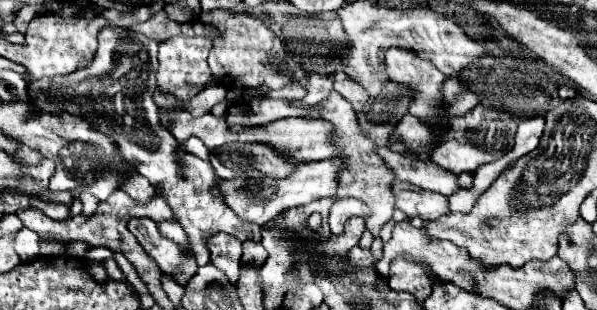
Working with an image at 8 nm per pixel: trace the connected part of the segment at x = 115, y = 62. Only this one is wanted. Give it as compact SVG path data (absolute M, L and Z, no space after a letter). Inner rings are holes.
M105 26L99 32L99 48L91 66L75 70L67 76L35 80L29 88L29 96L41 112L83 112L99 132L113 136L117 142L117 152L121 152L121 156L125 156L125 160L131 162L137 172L167 198L173 218L183 226L189 238L183 248L193 252L199 266L205 266L209 262L207 240L211 236L225 232L241 242L259 242L259 226L239 220L235 212L227 208L219 196L219 190L213 188L217 174L209 162L191 154L181 154L181 158L175 156L179 144L165 128L161 128L159 106L151 98L157 90L157 66L157 48L153 40L127 28Z

